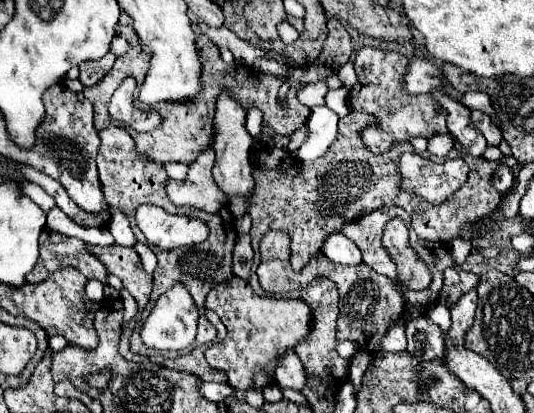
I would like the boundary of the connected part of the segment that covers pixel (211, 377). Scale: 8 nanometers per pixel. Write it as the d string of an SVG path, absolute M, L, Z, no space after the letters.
M204 344L195 348L187 355L177 356L174 359L163 358L161 355L146 356L146 361L163 365L178 371L188 371L188 373L196 373L200 375L204 381L228 381L226 373L218 373L216 369L212 369L206 359L204 359L204 352L208 345Z

